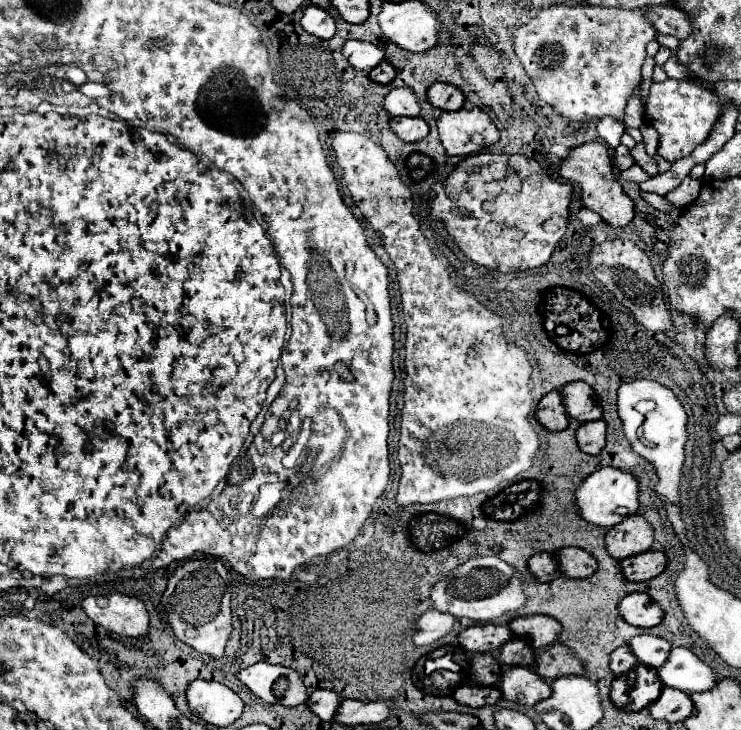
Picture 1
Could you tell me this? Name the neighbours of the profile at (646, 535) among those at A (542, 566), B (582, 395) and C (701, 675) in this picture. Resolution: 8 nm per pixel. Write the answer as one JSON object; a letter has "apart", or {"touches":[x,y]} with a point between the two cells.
{"A":"apart","B":"apart","C":"apart"}

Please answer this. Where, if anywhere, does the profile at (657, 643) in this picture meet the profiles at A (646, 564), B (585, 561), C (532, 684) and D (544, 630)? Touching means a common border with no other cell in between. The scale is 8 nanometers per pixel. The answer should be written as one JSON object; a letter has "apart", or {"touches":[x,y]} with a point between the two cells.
{"A":"apart","B":"apart","C":"apart","D":"apart"}

